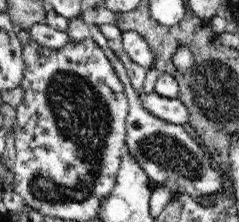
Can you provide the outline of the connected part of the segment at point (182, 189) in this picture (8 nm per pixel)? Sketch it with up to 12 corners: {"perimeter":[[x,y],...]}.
{"perimeter":[[101,29],[123,83],[126,152],[172,199],[216,194],[222,176],[182,125],[146,111]]}

